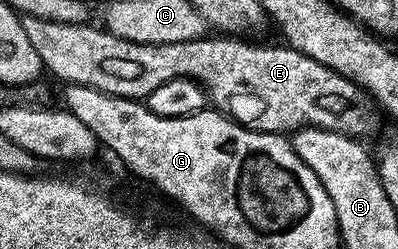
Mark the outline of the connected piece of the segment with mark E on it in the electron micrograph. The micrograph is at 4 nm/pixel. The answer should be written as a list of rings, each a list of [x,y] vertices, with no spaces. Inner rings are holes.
[[[32,16],[25,18],[23,22],[26,37],[30,37],[38,57],[44,62],[45,72],[53,71],[58,78],[64,79],[65,84],[93,87],[104,95],[116,96],[120,101],[140,101],[168,81],[191,79],[199,83],[216,109],[252,131],[285,134],[294,133],[302,127],[316,127],[360,139],[376,125],[376,115],[370,107],[369,96],[356,83],[287,45],[250,45],[241,38],[225,35],[205,35],[194,41],[150,45],[126,41],[99,26],[96,28],[85,24],[60,24],[58,21]]]

